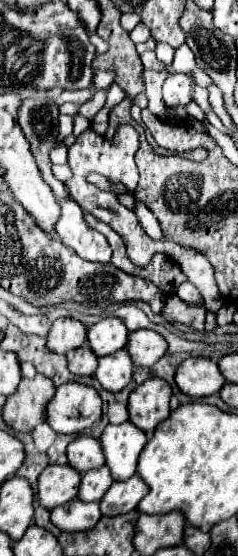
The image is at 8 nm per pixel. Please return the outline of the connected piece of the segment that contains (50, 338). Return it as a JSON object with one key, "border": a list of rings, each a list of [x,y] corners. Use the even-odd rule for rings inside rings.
{"border":[[[57,319],[53,321],[49,335],[47,335],[47,349],[59,355],[81,347],[87,339],[87,327],[77,319]]]}

